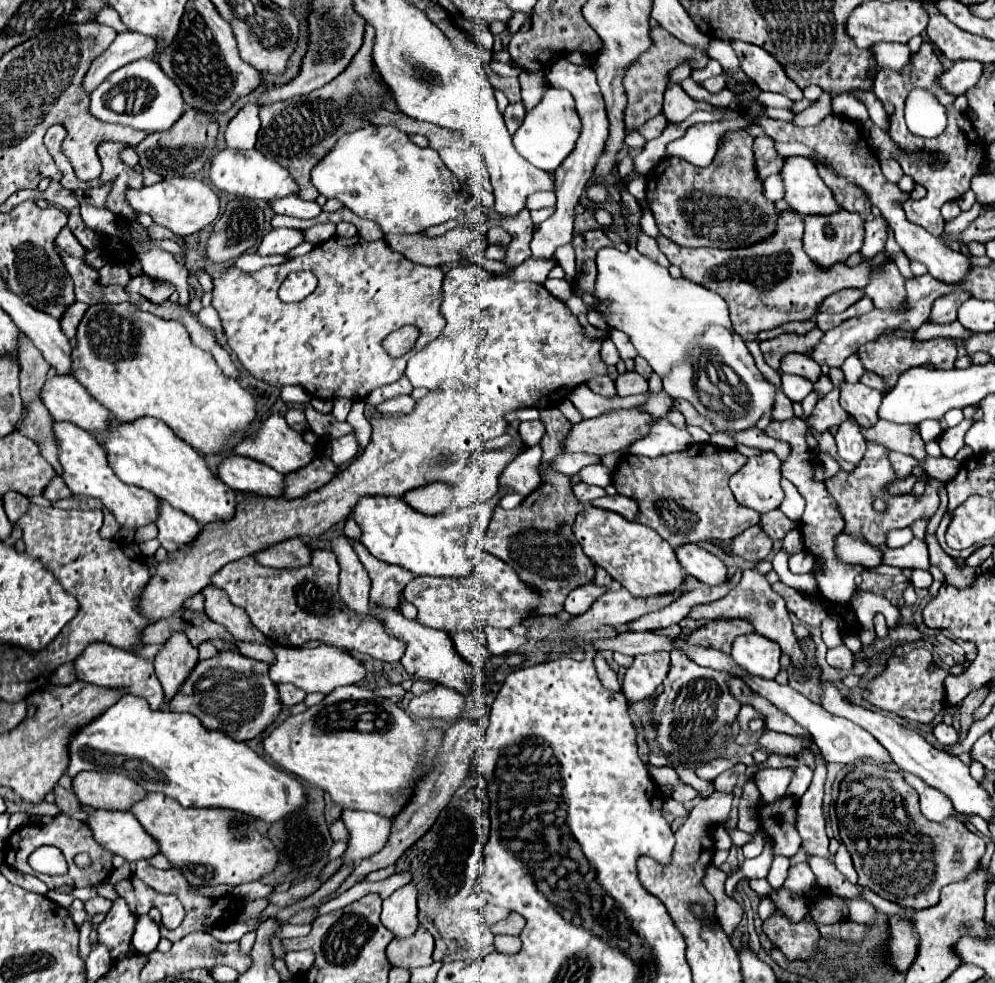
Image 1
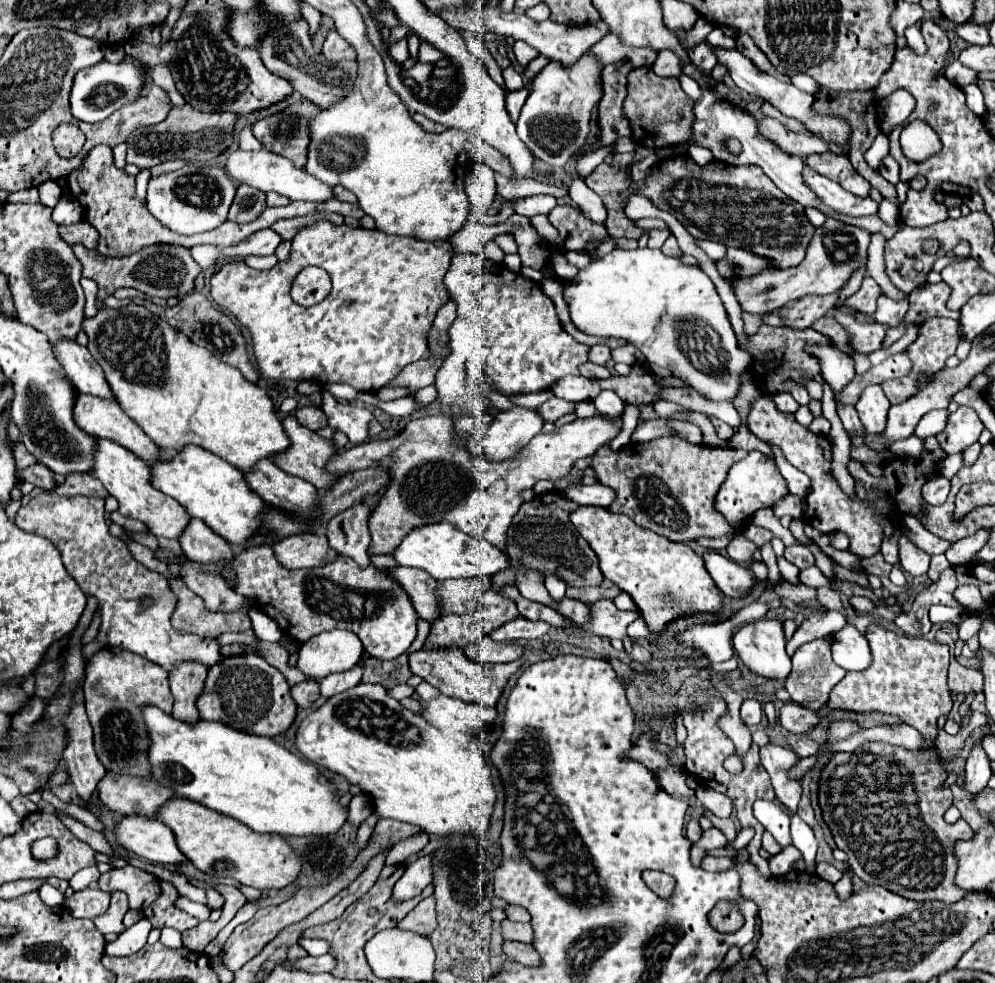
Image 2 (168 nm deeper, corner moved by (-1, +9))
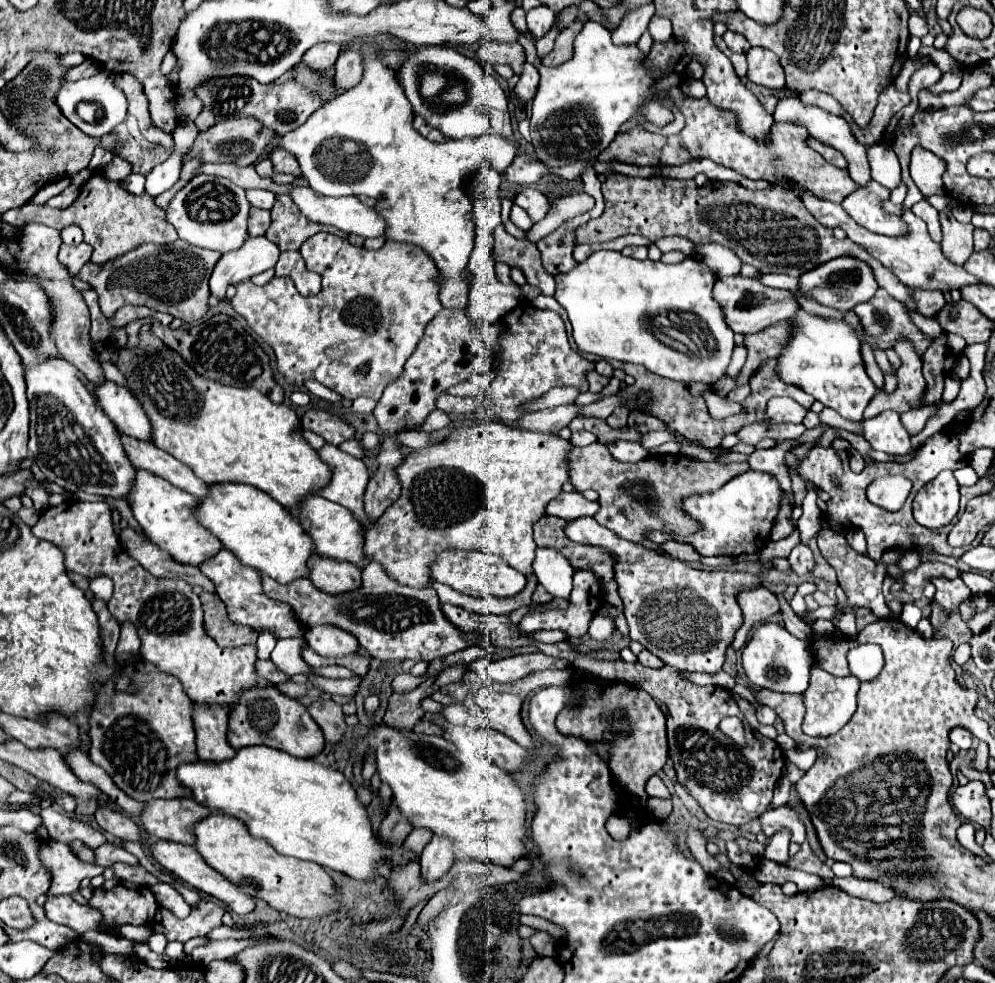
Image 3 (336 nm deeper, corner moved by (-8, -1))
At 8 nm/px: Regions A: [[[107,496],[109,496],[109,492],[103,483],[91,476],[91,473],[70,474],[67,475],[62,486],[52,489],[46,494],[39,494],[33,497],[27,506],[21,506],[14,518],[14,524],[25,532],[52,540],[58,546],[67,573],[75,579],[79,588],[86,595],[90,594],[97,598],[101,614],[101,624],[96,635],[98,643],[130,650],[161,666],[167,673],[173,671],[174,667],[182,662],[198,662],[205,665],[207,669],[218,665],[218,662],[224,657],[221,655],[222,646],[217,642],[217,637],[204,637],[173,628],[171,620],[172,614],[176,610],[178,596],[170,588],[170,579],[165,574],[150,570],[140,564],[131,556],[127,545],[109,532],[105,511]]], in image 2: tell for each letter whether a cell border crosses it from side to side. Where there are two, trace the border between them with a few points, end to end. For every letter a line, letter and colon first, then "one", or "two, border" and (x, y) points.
A: two, border (51, 492), (72, 496), (76, 494), (96, 495), (104, 499)

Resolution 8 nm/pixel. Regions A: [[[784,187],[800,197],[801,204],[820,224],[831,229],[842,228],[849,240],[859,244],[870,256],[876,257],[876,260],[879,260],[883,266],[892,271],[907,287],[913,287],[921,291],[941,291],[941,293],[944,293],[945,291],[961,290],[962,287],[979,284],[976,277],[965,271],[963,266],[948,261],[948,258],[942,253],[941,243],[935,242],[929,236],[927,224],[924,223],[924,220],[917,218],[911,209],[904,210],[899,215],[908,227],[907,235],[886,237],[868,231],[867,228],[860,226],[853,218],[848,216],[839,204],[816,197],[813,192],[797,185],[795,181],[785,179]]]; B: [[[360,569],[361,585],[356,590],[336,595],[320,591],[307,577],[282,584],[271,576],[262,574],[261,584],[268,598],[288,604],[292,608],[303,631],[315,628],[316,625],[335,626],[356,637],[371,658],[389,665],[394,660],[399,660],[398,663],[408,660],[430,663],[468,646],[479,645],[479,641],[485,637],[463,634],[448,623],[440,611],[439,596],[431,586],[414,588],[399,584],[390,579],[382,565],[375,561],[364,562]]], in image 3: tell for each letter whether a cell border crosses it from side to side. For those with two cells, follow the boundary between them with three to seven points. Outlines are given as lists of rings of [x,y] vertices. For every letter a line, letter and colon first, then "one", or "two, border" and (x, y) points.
A: one
B: one

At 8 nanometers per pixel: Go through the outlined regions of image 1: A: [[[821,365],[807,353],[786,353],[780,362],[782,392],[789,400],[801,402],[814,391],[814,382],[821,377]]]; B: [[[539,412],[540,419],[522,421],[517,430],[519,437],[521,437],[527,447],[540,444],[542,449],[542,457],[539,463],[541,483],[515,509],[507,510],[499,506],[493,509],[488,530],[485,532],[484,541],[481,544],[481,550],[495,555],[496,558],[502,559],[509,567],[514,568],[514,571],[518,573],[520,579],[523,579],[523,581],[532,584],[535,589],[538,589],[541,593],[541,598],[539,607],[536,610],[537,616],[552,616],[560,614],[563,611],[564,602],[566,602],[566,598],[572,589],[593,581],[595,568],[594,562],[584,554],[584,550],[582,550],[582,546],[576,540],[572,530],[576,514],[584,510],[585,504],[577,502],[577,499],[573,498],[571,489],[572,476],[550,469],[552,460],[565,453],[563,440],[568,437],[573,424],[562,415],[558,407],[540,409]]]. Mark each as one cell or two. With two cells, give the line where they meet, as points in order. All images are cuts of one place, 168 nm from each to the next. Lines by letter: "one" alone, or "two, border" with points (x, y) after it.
A: two, border (781, 374), (799, 374), (813, 382)
B: two, border (540, 419), (544, 426), (544, 431), (539, 443)

